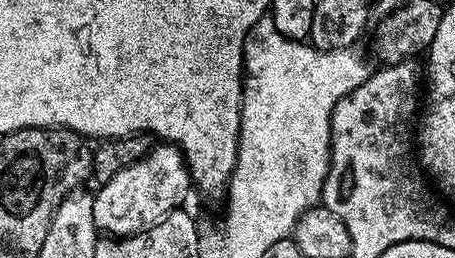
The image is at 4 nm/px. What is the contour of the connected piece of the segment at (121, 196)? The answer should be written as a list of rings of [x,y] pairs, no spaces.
[[[158,142],[140,162],[120,170],[93,193],[92,218],[96,218],[99,233],[110,238],[131,236],[160,222],[169,212],[177,212],[192,193],[190,167],[176,145]]]

